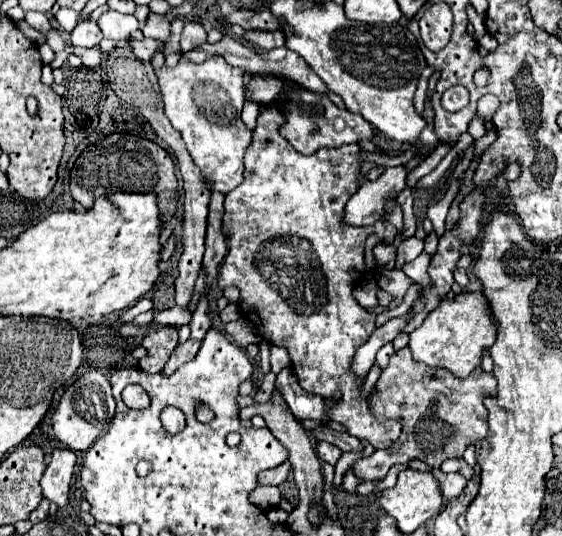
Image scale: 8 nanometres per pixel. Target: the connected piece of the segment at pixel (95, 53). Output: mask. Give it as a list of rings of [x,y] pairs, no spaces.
[[[74,47],[73,54],[77,55],[82,60],[82,64],[90,69],[100,65],[103,57],[101,50],[97,47],[91,49]]]

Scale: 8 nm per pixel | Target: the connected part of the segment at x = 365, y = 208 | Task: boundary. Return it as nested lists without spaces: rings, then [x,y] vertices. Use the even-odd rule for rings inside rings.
[[[386,167],[386,171],[370,183],[364,183],[346,203],[344,223],[372,225],[382,217],[384,203],[406,187],[406,167]]]

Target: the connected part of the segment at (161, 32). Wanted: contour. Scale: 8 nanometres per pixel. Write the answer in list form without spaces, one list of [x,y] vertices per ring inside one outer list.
[[[150,13],[146,25],[142,27],[142,33],[144,33],[144,37],[166,41],[168,35],[170,35],[170,21],[168,21],[168,17],[158,15],[158,13]]]

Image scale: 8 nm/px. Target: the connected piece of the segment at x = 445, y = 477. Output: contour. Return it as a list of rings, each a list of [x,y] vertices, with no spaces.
[[[434,469],[432,475],[440,481],[440,489],[446,499],[456,499],[466,487],[466,479],[462,479],[458,473],[444,473],[442,469]]]

